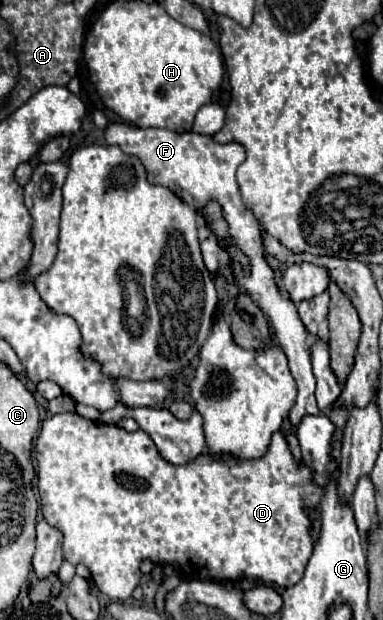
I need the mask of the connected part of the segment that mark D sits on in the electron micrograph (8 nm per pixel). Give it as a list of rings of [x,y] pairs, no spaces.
[[[62,413],[62,415],[50,415],[40,429],[38,441],[36,441],[36,463],[38,463],[38,489],[40,489],[40,507],[44,513],[44,519],[48,525],[56,527],[64,535],[64,559],[70,561],[72,565],[84,563],[92,579],[96,579],[98,591],[108,595],[114,601],[124,601],[132,597],[132,591],[140,585],[142,573],[140,573],[140,563],[142,559],[150,559],[158,565],[176,565],[178,573],[182,579],[202,579],[202,581],[236,581],[238,577],[248,577],[266,585],[280,585],[280,587],[292,587],[302,579],[302,573],[306,569],[306,563],[312,555],[312,539],[308,535],[310,521],[304,513],[304,507],[318,507],[322,501],[322,489],[312,483],[310,479],[310,469],[304,463],[294,463],[290,447],[284,439],[284,435],[278,431],[272,435],[270,449],[264,457],[260,459],[250,459],[250,461],[234,461],[228,455],[200,455],[188,465],[170,465],[166,463],[150,435],[146,435],[142,429],[128,433],[126,429],[118,425],[106,425],[100,421],[90,421],[78,413]]]

